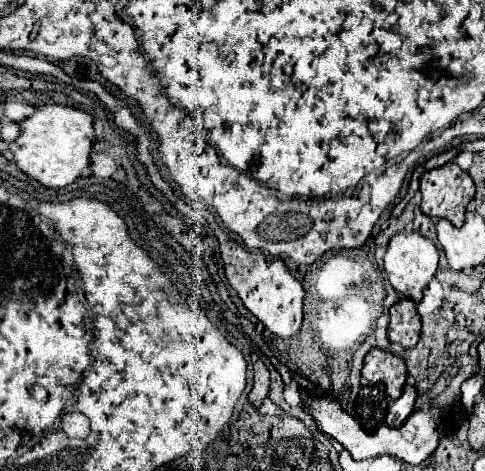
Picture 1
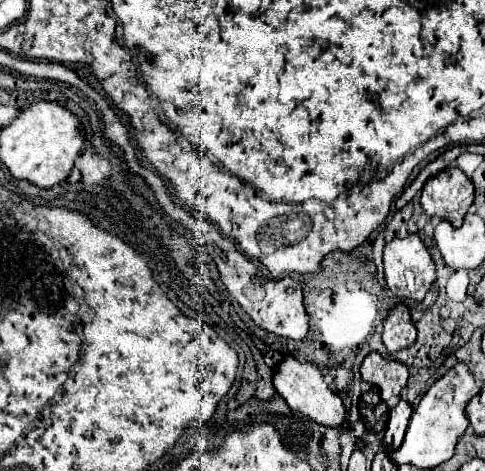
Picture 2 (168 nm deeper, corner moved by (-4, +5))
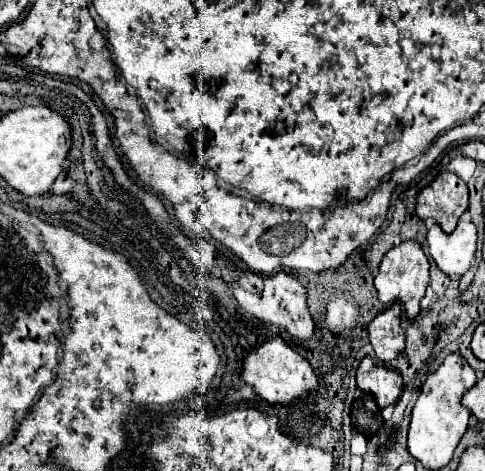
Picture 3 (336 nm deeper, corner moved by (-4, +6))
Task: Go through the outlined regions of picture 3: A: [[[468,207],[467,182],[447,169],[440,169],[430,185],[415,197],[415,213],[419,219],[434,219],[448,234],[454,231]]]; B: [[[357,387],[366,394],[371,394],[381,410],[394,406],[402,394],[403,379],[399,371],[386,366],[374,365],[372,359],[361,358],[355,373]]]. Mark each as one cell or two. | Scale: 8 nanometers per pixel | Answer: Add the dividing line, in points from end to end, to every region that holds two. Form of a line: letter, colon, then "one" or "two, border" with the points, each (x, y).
A: one
B: one

